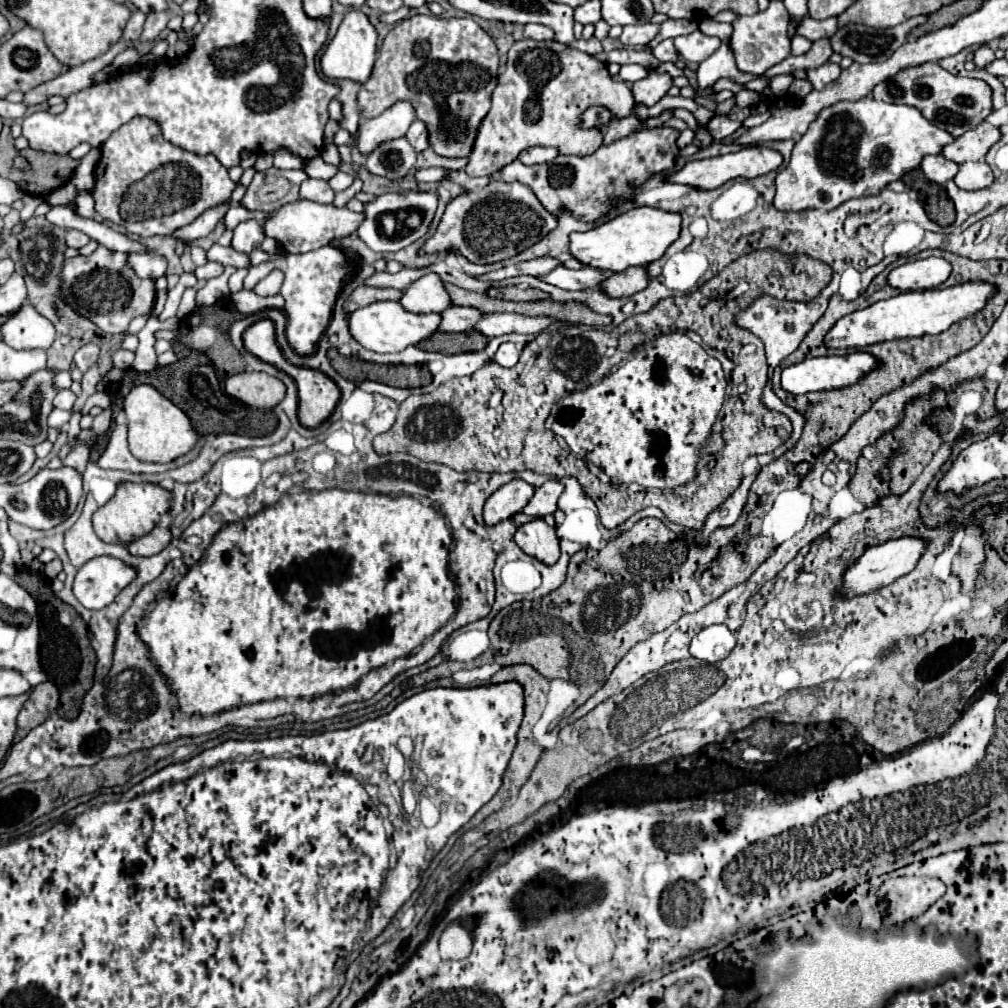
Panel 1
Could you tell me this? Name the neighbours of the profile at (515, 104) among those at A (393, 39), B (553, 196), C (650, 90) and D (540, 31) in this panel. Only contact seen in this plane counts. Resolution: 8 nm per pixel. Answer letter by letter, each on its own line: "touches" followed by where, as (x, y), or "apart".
A: touches (487, 111)
B: touches (580, 156)
C: touches (632, 95)
D: touches (536, 40)

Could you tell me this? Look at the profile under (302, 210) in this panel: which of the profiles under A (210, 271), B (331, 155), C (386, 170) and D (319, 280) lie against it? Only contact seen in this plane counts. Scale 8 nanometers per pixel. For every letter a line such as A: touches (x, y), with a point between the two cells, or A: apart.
A: apart
B: apart
C: apart
D: touches (305, 252)

